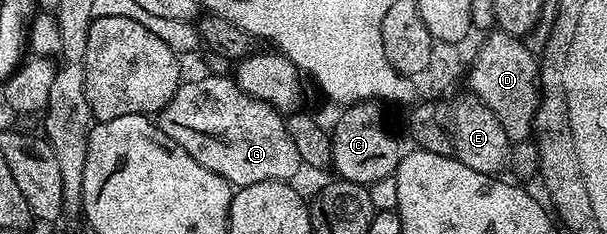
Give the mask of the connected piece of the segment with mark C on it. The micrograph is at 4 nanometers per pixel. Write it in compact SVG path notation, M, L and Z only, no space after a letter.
M377 101L368 103L355 103L344 108L345 111L337 119L337 128L332 128L331 138L333 140L333 161L332 170L337 170L336 174L340 178L352 183L364 183L366 185L375 181L383 181L390 178L396 172L398 163L401 162L402 152L397 151L397 143L393 140L393 135L385 131L385 123L381 120L382 104Z

